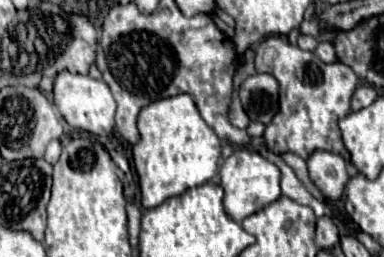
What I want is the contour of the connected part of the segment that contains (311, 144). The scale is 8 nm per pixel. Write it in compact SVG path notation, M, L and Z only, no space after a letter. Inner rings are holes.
M272 35L256 47L256 71L270 73L280 83L280 113L266 125L262 135L266 147L274 155L294 153L302 159L316 149L340 153L346 161L348 151L344 149L338 119L350 113L350 97L358 85L358 77L344 63L324 63L314 53L302 51L288 43L288 39Z

